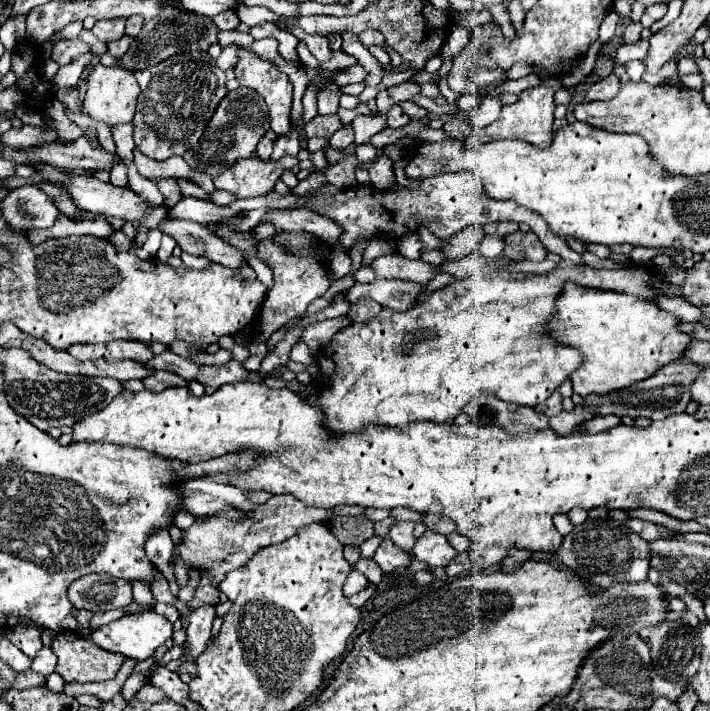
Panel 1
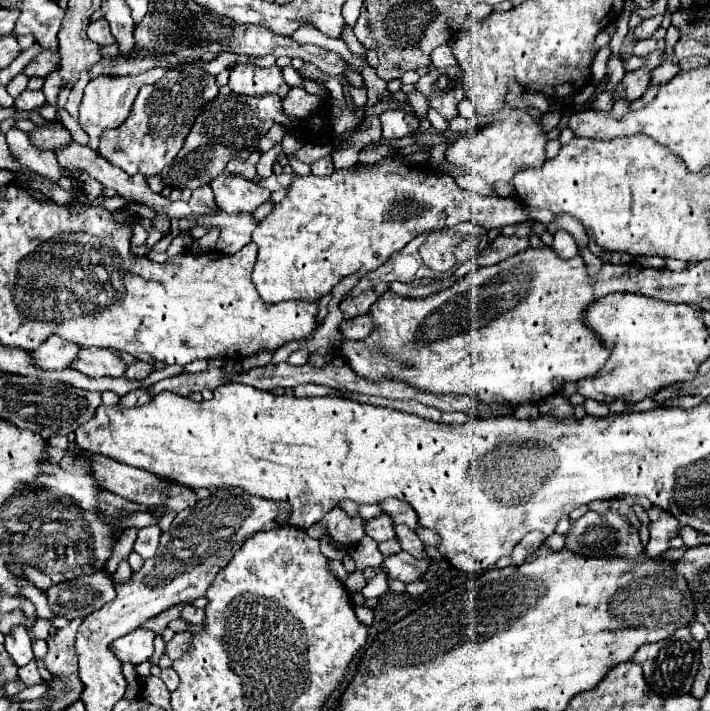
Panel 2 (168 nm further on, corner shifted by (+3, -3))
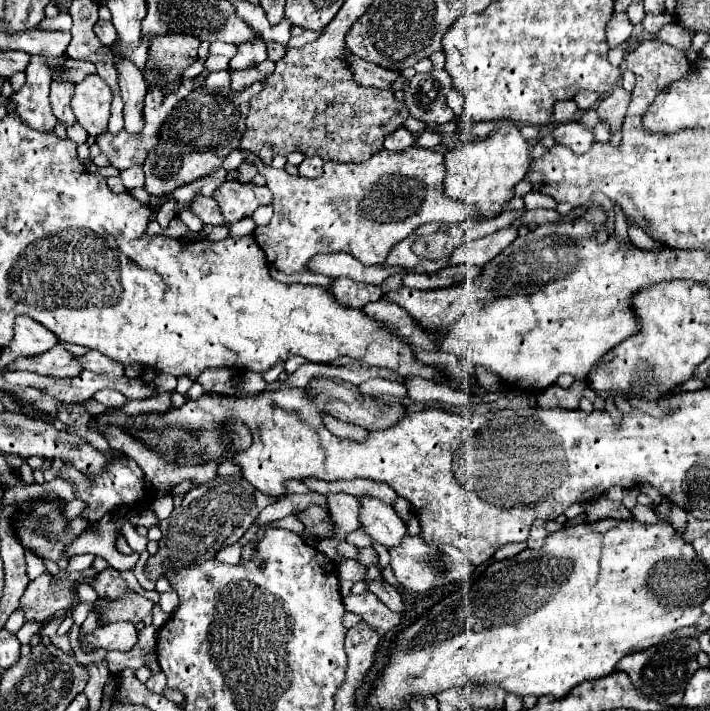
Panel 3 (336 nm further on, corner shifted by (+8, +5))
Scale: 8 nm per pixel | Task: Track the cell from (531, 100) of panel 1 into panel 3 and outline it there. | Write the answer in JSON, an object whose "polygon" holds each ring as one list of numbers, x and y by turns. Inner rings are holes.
{"polygon":[[501,124,489,138,459,144,445,154,445,196,467,204,471,208,471,220,491,220,499,216,505,204,515,196,515,184,525,178,529,164,527,140,513,124]]}

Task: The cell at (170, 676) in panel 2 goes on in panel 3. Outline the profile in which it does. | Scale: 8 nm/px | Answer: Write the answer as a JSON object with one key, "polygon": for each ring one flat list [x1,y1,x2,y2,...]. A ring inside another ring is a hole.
{"polygon":[[159,672,159,674,151,676,151,678,145,682,145,686,147,686,149,690,153,690,153,692,163,692,163,690,165,690,165,686,167,686,165,674,163,674,163,672]]}

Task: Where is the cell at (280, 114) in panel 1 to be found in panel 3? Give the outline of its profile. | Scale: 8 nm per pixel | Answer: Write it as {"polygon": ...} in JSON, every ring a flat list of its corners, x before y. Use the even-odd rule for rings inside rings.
{"polygon":[[263,41,242,43,237,48,237,54,231,60,229,72,245,70,253,64,259,64,267,59,267,48]]}

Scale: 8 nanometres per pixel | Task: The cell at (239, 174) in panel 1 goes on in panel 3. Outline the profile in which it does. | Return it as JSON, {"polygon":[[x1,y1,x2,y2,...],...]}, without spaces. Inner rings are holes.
{"polygon":[[227,180,219,186,219,190,213,192,213,198,217,200,225,222,235,224,247,216,251,216,259,206,271,204,273,194,267,186,255,186,255,184,237,184,235,180]]}

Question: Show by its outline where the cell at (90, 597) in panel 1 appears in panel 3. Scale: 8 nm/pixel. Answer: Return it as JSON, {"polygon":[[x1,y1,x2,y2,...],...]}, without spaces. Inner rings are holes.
{"polygon":[[41,574,29,582,19,608,25,612,27,622,45,622,59,610,69,610,73,602,71,588,79,582,55,582,51,574]]}

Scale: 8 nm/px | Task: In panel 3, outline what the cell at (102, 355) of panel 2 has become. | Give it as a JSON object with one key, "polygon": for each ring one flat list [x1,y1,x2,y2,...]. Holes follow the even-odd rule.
{"polygon":[[53,346,49,352,37,356,29,356,29,358,21,356,19,360,7,364,5,370,27,370,51,378,71,378,77,376,83,368,77,364,73,354,63,350,61,346]]}

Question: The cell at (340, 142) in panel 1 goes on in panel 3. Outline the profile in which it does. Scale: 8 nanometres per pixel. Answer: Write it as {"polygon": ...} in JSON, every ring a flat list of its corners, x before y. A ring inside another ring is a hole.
{"polygon":[[319,156,305,158,299,166,299,176,303,176,303,178,317,178,321,174,323,174,323,160]]}

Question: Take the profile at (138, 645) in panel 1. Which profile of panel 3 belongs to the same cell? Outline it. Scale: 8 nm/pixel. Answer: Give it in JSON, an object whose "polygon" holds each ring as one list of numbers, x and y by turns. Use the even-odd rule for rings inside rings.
{"polygon":[[115,622,115,624,105,624,103,628,93,630,89,636,85,636,83,646,89,650,103,648,103,650,121,650,127,652,137,644,137,630,133,624,125,622]]}

